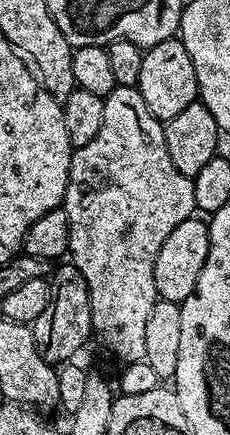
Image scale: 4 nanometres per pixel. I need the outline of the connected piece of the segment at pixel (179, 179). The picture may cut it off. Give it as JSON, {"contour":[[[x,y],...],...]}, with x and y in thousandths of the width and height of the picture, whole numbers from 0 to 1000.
{"contour":[[[500,198],[487,214],[443,230],[452,239],[452,287],[435,292],[435,303],[417,310],[417,322],[400,331],[365,331],[335,338],[304,356],[304,418],[287,428],[287,453],[278,457],[278,480],[296,497],[304,517],[304,570],[300,591],[313,609],[348,616],[365,644],[383,653],[391,674],[391,715],[400,717],[400,768],[413,779],[430,777],[504,821],[517,834],[609,832],[630,825],[626,809],[626,754],[643,754],[643,726],[661,726],[661,708],[674,694],[691,692],[678,671],[678,644],[670,641],[670,609],[678,589],[730,552],[748,524],[783,515],[783,506],[830,499],[848,490],[843,471],[843,423],[830,409],[765,395],[765,377],[748,377],[748,359],[730,359],[730,331],[722,329],[722,301],[709,283],[691,280],[661,257],[643,257],[643,239],[626,239],[626,221],[600,209],[596,198]]]}

